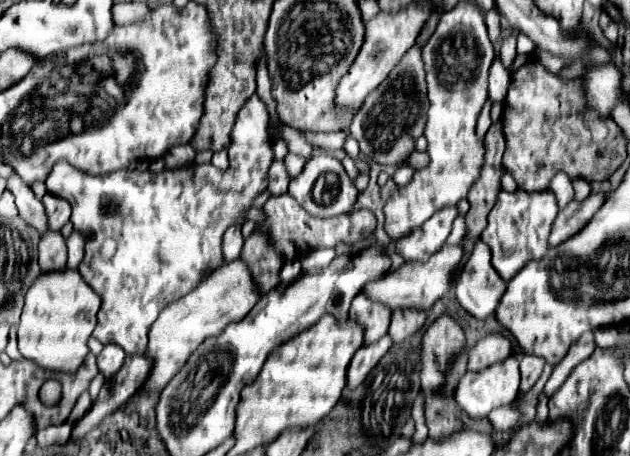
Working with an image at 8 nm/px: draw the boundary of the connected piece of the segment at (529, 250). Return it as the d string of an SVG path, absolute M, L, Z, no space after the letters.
M500 190L494 208L488 214L488 226L482 232L482 242L486 242L492 250L492 266L496 272L508 282L528 260L542 260L548 252L548 238L552 232L552 224L558 216L556 196L550 190L544 192L506 192Z

